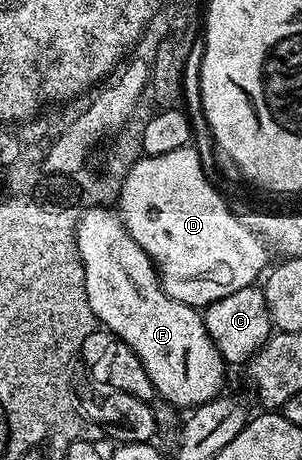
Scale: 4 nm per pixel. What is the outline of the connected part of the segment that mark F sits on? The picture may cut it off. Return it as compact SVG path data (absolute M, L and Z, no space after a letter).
M109 207L86 210L77 225L77 250L85 268L87 303L91 311L104 328L123 339L127 347L139 355L139 363L143 363L147 379L151 379L153 392L160 400L171 403L179 411L185 411L190 407L206 405L224 390L221 388L225 385L227 363L209 337L204 316L194 306L179 303L165 294L156 268L139 243L131 239L120 212L112 213Z

